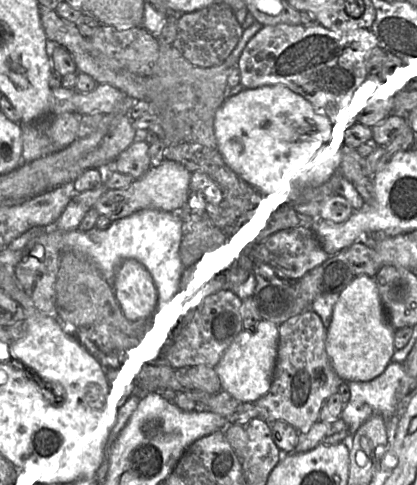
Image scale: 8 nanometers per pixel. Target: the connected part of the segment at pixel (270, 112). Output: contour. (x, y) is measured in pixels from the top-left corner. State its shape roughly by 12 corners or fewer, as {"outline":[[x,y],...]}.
{"outline":[[284,85],[230,96],[219,151],[269,197],[340,165],[337,125]]}

